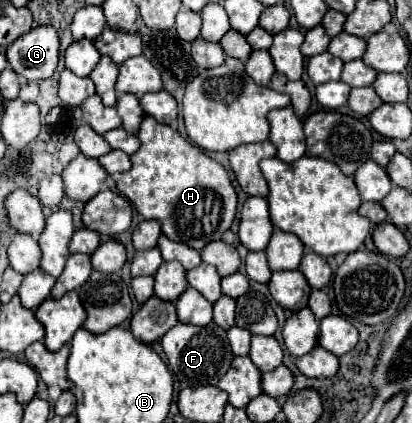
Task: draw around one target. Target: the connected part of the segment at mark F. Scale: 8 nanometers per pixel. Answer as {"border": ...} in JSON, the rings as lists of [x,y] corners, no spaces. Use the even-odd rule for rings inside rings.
{"border":[[[177,323],[173,329],[169,329],[163,335],[161,347],[163,347],[165,355],[167,355],[171,373],[179,381],[183,381],[183,383],[187,383],[191,387],[193,385],[215,385],[223,377],[223,373],[229,369],[229,365],[233,361],[233,353],[229,349],[227,333],[215,323],[209,323],[205,327]]]}

